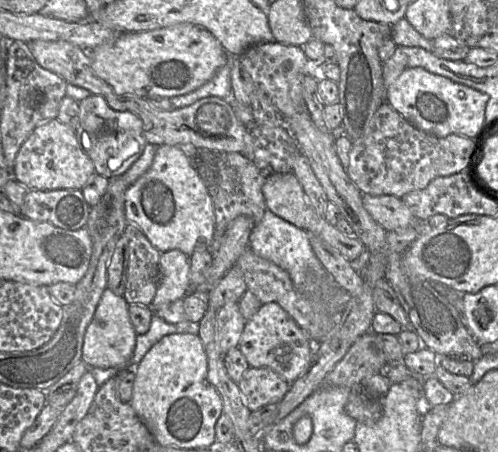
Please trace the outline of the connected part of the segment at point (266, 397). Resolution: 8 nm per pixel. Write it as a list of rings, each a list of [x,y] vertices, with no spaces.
[[[249,367],[238,382],[245,403],[251,412],[268,404],[280,403],[290,385],[291,383],[267,367]]]

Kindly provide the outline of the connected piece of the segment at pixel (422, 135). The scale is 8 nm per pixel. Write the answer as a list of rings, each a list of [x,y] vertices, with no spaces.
[[[385,102],[375,112],[368,134],[352,142],[346,171],[363,195],[402,198],[409,192],[424,189],[437,177],[466,171],[476,148],[477,140],[470,137],[455,134],[437,137],[417,129]]]

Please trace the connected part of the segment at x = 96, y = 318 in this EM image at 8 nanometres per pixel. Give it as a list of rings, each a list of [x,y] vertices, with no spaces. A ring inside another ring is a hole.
[[[106,288],[85,333],[82,361],[89,368],[127,369],[134,353],[136,337],[137,333],[129,316],[129,304],[123,296]]]

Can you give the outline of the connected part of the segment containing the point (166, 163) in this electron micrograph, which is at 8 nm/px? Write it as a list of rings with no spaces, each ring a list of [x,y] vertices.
[[[180,146],[157,148],[149,170],[125,193],[128,223],[138,226],[161,253],[180,250],[191,256],[198,250],[210,250],[214,240],[215,212],[212,198],[191,158]]]

